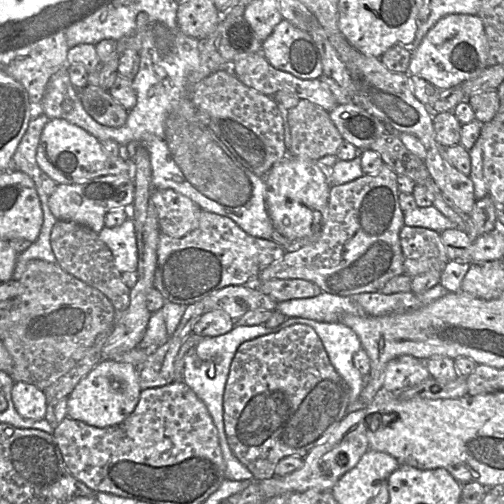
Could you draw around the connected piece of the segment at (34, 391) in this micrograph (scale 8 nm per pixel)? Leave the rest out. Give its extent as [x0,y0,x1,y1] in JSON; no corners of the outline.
[12,381,47,420]

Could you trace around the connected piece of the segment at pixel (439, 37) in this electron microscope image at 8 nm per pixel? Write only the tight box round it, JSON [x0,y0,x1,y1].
[408,14,487,90]

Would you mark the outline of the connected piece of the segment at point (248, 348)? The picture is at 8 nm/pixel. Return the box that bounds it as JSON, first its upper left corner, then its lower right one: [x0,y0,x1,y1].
[223,324,350,481]

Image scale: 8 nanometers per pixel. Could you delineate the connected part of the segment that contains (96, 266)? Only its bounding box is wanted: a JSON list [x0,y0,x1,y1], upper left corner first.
[51,220,130,324]

